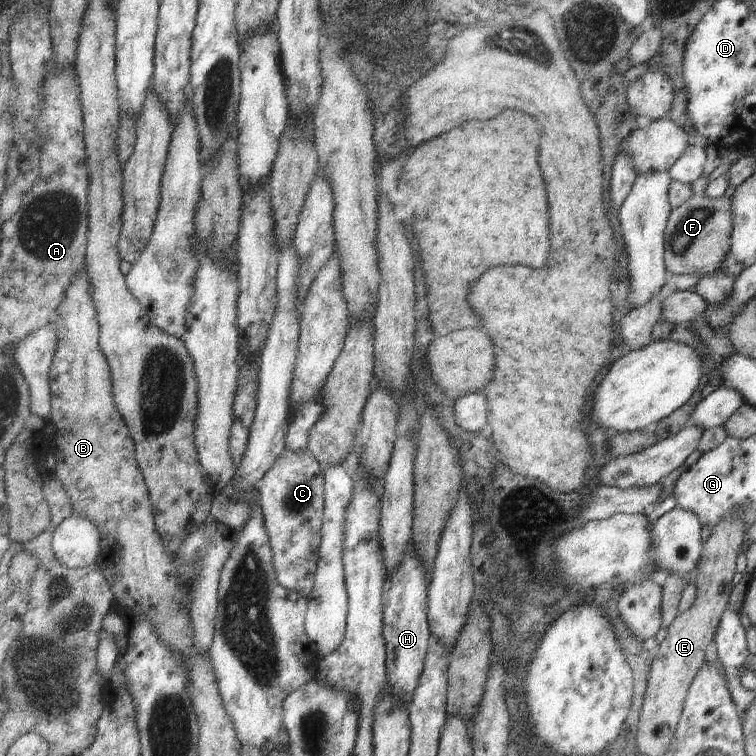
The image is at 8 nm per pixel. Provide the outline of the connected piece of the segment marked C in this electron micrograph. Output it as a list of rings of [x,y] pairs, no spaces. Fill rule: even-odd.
[[[308,450],[297,453],[287,451],[281,455],[273,468],[257,484],[260,491],[258,502],[264,514],[264,523],[268,530],[274,554],[274,565],[280,582],[289,590],[297,591],[306,599],[312,594],[316,586],[317,563],[320,557],[320,544],[322,543],[322,526],[324,521],[324,476],[320,462]]]

